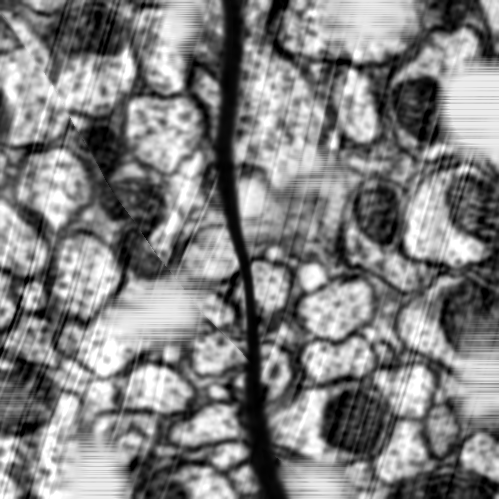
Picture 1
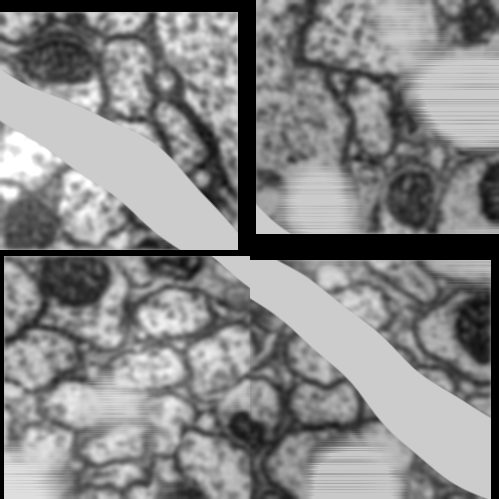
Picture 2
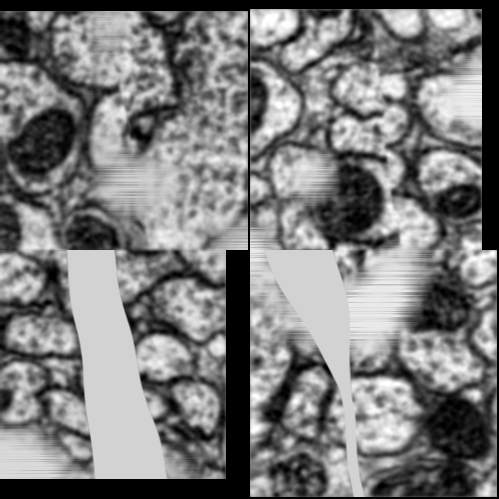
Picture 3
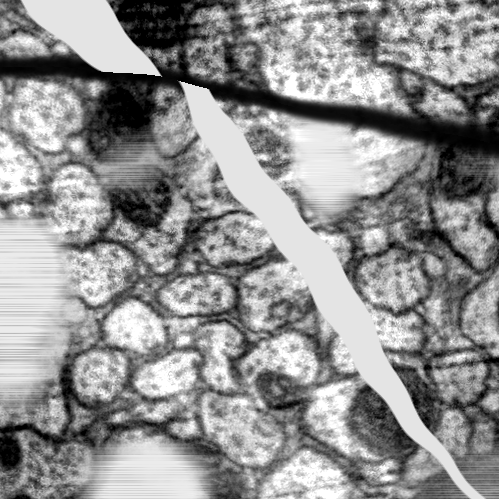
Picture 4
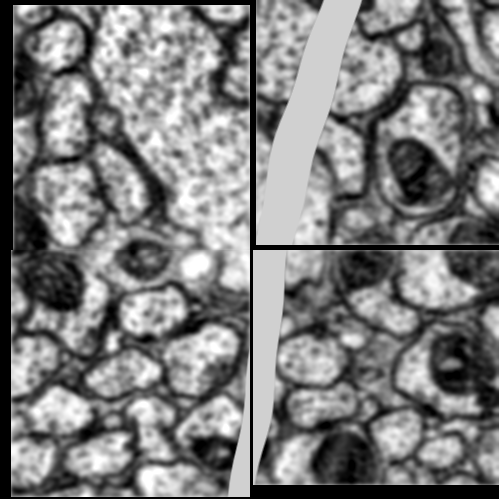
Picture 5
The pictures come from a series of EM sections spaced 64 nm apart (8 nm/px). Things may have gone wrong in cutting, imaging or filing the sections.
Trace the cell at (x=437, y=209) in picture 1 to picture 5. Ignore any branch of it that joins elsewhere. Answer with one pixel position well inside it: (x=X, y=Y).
(x=425, y=283)

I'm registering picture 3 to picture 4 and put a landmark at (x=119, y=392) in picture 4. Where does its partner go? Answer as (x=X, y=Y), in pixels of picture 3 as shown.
(x=184, y=416)

